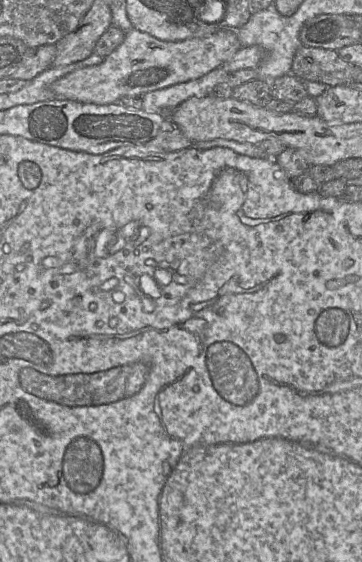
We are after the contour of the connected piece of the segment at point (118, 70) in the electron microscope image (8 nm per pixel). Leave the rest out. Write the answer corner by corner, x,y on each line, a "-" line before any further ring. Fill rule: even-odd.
132,29
125,32
123,43
99,65
75,70
51,85
55,99
107,105
124,97
144,94
184,83
219,68
241,48
234,29
222,29
209,36
182,41
161,41
148,33

